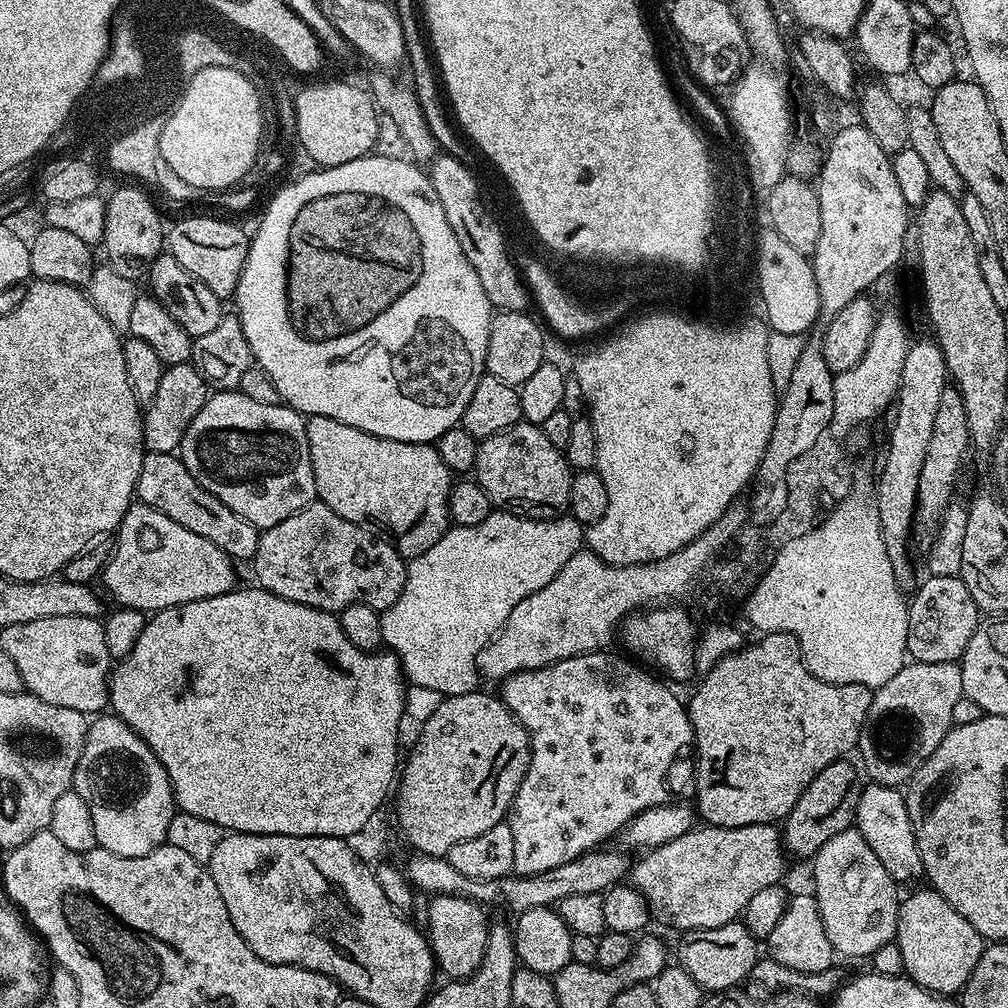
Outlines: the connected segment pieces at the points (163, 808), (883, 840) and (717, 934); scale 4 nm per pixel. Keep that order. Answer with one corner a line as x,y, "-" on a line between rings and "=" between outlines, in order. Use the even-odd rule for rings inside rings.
100,714
89,723
86,742
74,770
72,788
89,807
96,843
107,852
138,858
142,854
150,854
167,841
170,822
178,811
176,797
172,794
172,783
150,746
146,746
143,738
126,722
122,722
119,716
=
865,783
860,789
860,796
856,799
856,819
854,821
854,826
860,831
862,838
866,838
870,850
874,850
878,862
886,866
886,870
897,882
921,879
924,876
922,858
918,854
918,842
914,838
914,826
910,822
910,810
904,798
905,793
899,787
891,788
885,784
=
733,922
726,926
713,928
693,928
685,931
680,940
679,967
686,970
698,982
705,993
715,994
735,989
743,980
752,975
752,967
756,965
758,941
750,934
743,922

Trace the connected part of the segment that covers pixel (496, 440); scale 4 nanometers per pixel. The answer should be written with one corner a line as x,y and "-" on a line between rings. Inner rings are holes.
521,422
493,436
483,437
479,441
479,446
474,479
482,486
482,490
486,490
486,494
499,511
513,512
516,516
528,516
531,520
554,520
568,512
574,472
568,466
568,457
546,439
546,434
542,434
540,427

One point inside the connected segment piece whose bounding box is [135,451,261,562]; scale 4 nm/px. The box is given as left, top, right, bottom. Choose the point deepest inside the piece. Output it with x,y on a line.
164,483

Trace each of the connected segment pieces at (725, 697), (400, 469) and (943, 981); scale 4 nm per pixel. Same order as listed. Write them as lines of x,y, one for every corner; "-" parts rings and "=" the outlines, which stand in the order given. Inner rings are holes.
770,632
759,637
757,644
745,643
743,648
724,656
709,672
703,675
692,701
687,701
688,717
692,723
694,737
694,789
696,788
695,811
705,825
714,828
737,828
738,826
754,826
755,824
776,824
783,821
785,815
798,802
798,798
810,786
810,782
830,762
847,757
848,751
857,747
857,740
862,730
863,720
870,710
873,689
857,684
831,684
820,680
808,672
804,664
804,655
800,653
800,644
790,634
785,632
=
321,416
307,417
306,438
310,446
316,495
319,503
330,506
334,514
361,526
384,524
397,554
405,558
430,550
430,546
434,546
434,542
438,542
438,538
442,538
448,531
448,495
454,483
454,474
448,469
446,462
442,462
438,450
432,444
378,438
354,426
346,426
346,422
=
924,886
921,892
912,892
900,902
896,939
898,950
902,950
904,975
937,996
955,997
963,993
978,958
984,953
986,941
983,936
946,902
931,887

